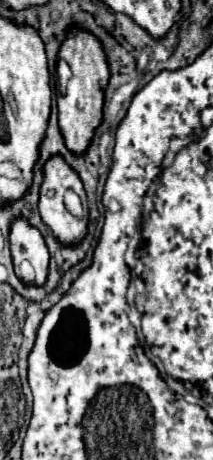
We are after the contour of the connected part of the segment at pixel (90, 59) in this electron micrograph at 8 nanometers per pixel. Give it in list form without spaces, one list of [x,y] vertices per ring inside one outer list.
[[[68,29],[68,37],[64,37],[64,45],[60,47],[58,53],[60,59],[64,59],[70,69],[72,69],[72,79],[68,81],[68,91],[66,95],[58,95],[58,123],[60,131],[64,135],[66,147],[74,153],[84,153],[94,129],[102,121],[102,103],[104,103],[104,89],[108,85],[108,63],[106,63],[106,53],[102,49],[102,43],[88,31],[80,29]]]

